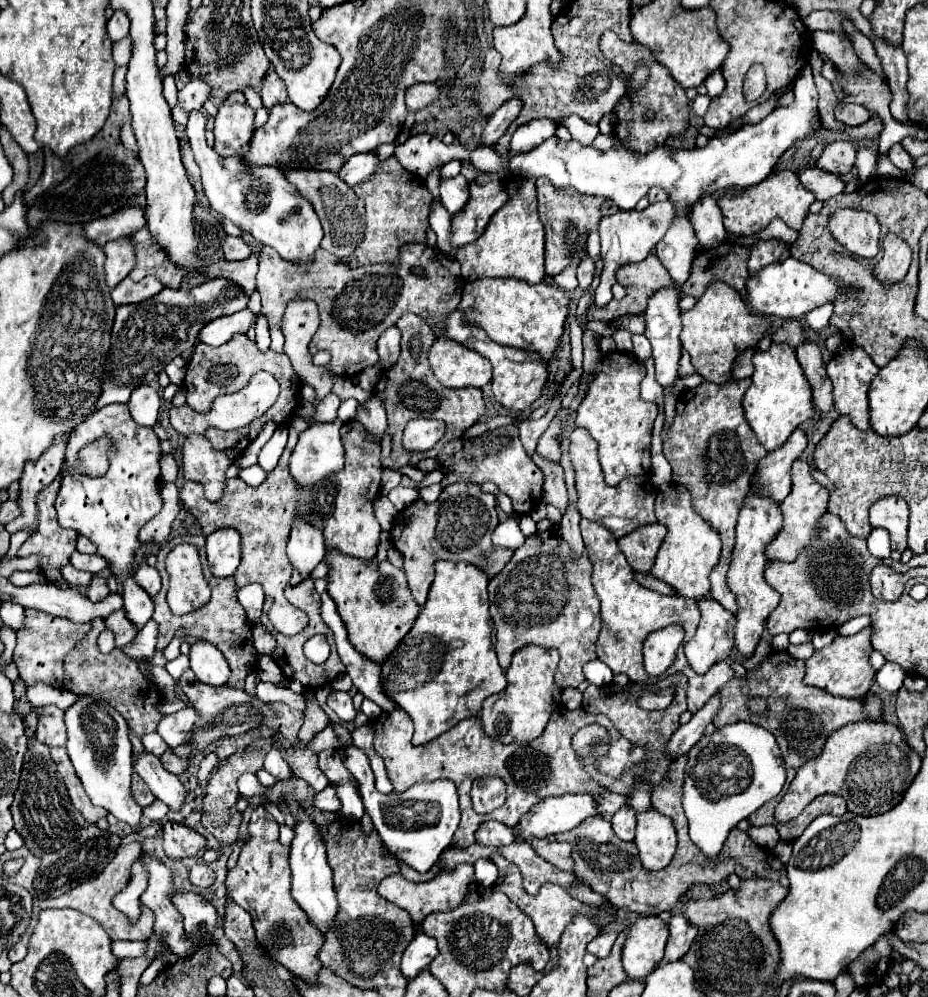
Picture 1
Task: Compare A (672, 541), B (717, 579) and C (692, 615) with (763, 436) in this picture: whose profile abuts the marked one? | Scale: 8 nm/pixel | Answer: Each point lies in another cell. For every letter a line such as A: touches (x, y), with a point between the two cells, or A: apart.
A: apart
B: touches (747, 419)
C: apart

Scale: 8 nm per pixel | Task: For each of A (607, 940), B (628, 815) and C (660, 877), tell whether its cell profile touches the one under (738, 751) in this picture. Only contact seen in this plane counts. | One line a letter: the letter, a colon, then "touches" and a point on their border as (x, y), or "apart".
A: apart
B: apart
C: touches (688, 826)

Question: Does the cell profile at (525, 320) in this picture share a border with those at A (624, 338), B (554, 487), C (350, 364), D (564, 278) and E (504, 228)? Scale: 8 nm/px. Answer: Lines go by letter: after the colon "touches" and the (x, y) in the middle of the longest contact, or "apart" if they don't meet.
A: apart
B: apart
C: touches (461, 295)
D: touches (557, 285)
E: touches (505, 277)

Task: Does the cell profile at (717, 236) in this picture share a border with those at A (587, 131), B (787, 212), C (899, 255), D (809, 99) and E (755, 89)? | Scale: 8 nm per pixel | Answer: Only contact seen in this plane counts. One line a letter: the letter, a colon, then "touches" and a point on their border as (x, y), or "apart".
A: apart
B: touches (721, 214)
C: apart
D: touches (690, 222)
E: apart

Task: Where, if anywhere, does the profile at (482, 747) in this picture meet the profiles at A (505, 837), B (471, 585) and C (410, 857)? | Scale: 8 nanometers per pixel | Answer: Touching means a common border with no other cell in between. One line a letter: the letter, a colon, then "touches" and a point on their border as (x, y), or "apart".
A: touches (490, 820)
B: touches (434, 738)
C: touches (457, 796)

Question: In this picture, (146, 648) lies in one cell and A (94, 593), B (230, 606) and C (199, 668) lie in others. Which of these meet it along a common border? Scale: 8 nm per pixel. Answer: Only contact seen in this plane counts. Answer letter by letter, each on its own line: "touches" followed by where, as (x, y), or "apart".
A: apart
B: touches (158, 631)
C: apart

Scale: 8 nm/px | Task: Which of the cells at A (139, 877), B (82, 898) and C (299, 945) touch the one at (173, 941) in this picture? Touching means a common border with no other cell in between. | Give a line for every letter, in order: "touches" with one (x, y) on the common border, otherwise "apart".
A: touches (146, 881)
B: touches (153, 914)
C: apart

